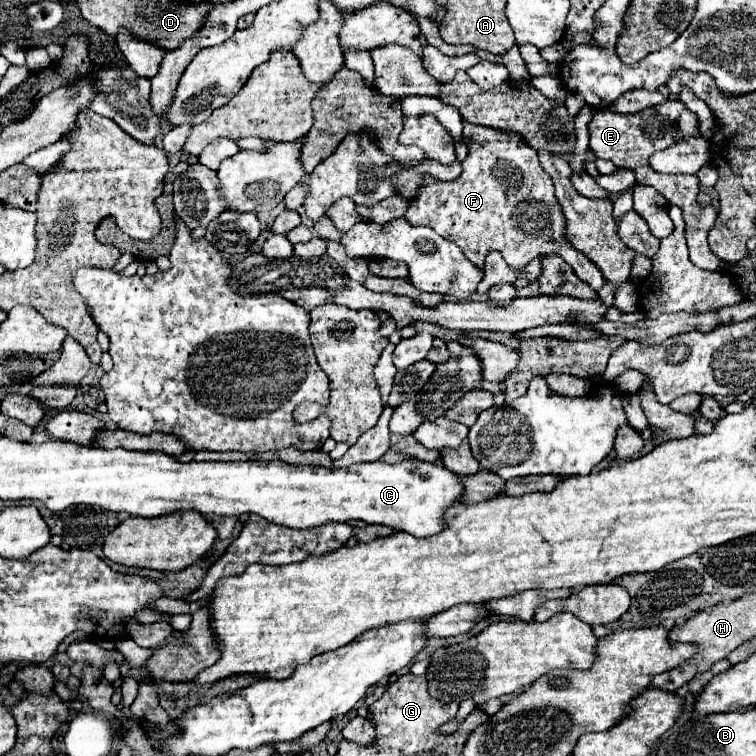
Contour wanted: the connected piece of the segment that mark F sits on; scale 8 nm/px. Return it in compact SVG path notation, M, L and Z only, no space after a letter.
M465 120L462 123L462 136L468 146L468 156L461 162L462 174L452 182L442 182L442 180L434 180L432 176L426 176L414 200L410 200L410 206L404 218L412 226L428 226L434 232L438 232L442 238L454 242L464 252L464 256L476 266L484 264L486 252L498 250L502 252L506 264L512 270L522 272L534 258L544 256L548 252L556 252L572 266L572 270L580 280L584 280L592 290L600 290L604 284L604 278L596 268L596 264L592 264L582 252L572 248L572 244L566 240L566 220L564 220L562 208L554 196L552 180L542 170L534 148L514 132L510 134L506 130L470 124Z

